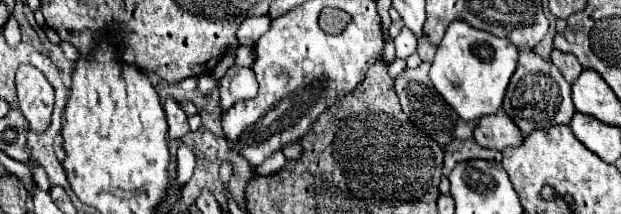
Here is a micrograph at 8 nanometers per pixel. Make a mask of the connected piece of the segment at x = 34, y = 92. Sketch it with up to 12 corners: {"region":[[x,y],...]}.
{"region":[[32,65],[16,73],[18,107],[30,131],[50,125],[54,89]]}

